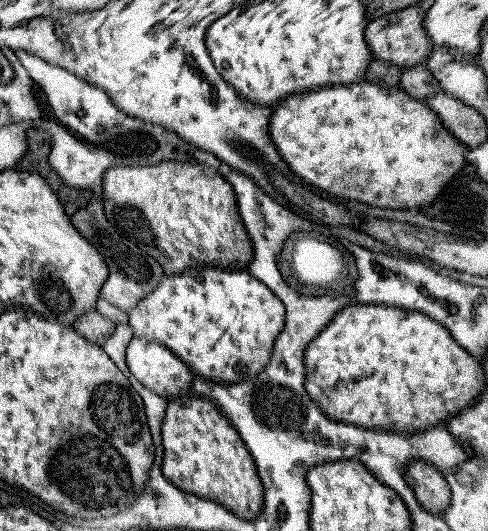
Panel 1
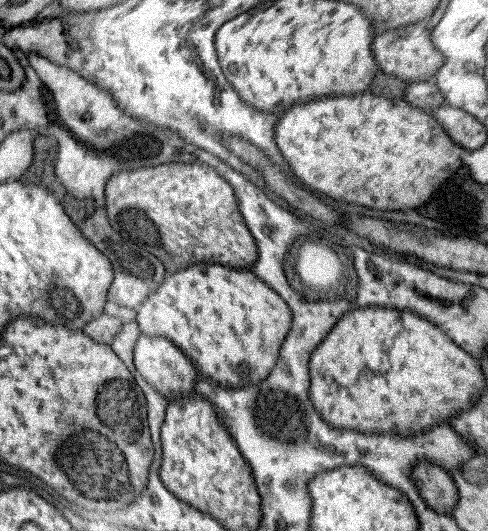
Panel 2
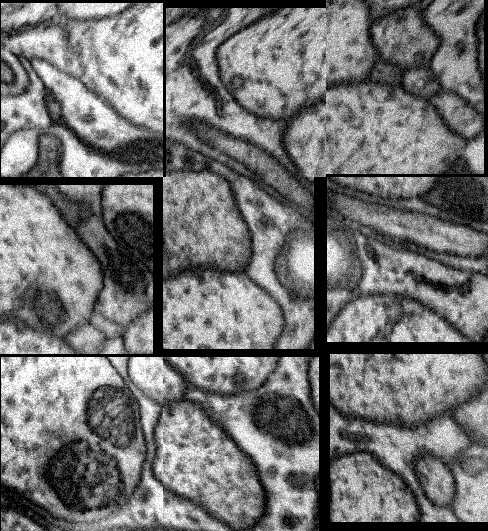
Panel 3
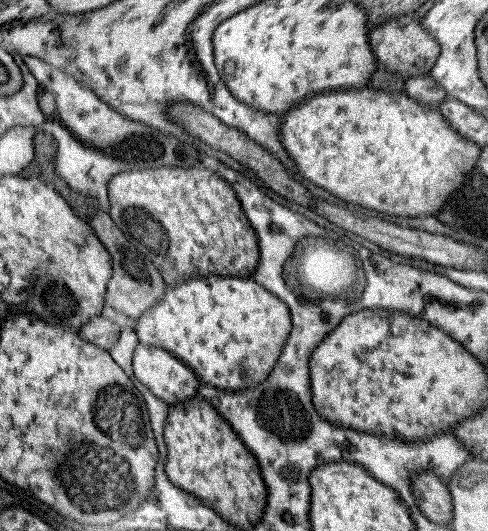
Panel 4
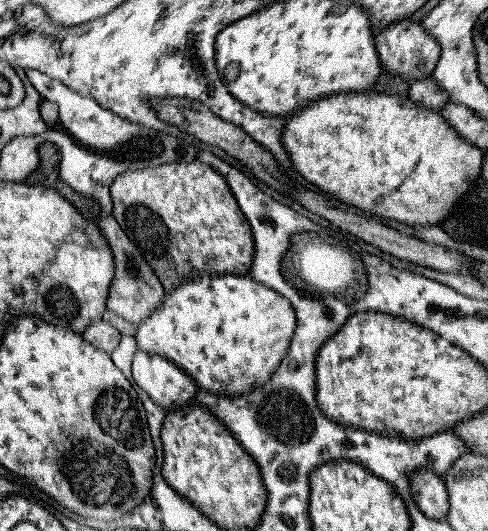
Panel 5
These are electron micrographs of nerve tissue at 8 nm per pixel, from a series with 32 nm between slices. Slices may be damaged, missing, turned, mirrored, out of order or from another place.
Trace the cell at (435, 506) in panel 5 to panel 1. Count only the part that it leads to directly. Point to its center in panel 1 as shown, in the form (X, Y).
(432, 491)

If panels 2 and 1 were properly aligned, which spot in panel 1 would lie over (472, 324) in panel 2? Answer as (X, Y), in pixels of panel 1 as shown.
(479, 327)

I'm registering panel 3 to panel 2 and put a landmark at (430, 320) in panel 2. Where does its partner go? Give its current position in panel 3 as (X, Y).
(429, 305)

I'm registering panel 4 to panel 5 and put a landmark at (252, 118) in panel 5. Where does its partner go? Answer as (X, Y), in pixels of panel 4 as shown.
(253, 119)

